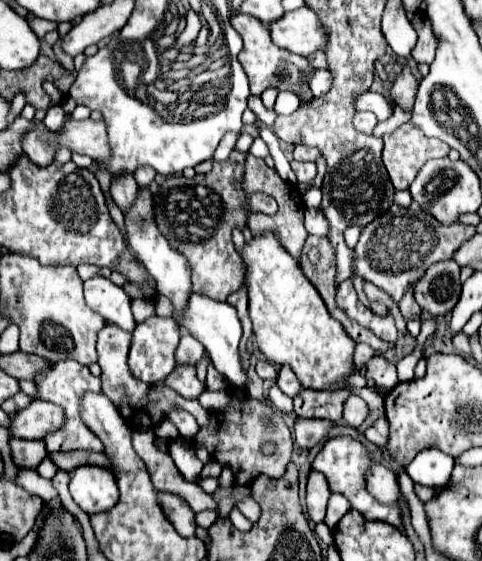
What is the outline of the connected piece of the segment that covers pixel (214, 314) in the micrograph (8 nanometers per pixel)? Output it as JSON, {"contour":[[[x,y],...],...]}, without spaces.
{"contour":[[[192,291],[190,299],[188,299],[188,307],[184,307],[184,311],[180,311],[176,315],[176,321],[182,329],[186,329],[194,339],[198,339],[204,345],[204,349],[212,357],[214,367],[228,379],[230,385],[244,387],[248,383],[248,377],[240,367],[240,355],[238,355],[242,327],[240,327],[240,321],[236,317],[236,311],[228,303],[220,303],[220,301],[208,299],[206,295]]]}

